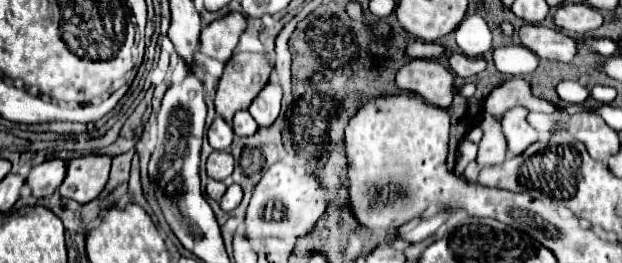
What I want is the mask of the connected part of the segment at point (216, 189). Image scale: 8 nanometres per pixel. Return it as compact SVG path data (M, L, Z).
M208 179L208 183L206 183L206 193L208 193L208 197L210 197L210 199L220 201L220 199L222 199L222 195L224 195L224 191L226 191L226 183L224 183L224 181Z

